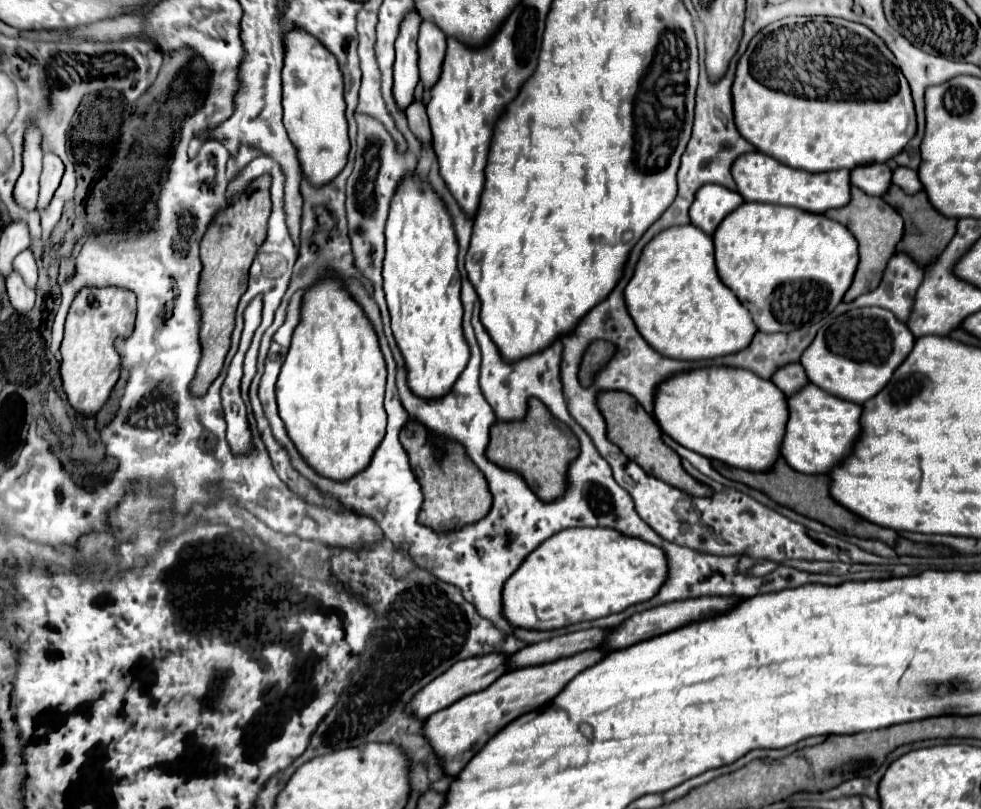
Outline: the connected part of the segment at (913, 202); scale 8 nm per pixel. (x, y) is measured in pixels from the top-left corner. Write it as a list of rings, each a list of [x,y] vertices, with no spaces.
[[[893,184],[883,194],[883,200],[889,202],[905,220],[905,234],[903,234],[903,240],[897,244],[897,252],[913,254],[917,258],[917,262],[921,262],[923,266],[927,266],[931,260],[935,260],[941,254],[941,248],[945,248],[949,244],[949,240],[955,236],[957,220],[951,220],[951,218],[945,218],[943,214],[937,214],[931,208],[931,204],[927,200],[927,194],[923,190],[913,194],[913,196],[909,196],[899,186]]]

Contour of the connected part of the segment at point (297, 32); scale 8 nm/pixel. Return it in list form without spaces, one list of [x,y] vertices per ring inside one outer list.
[[[303,28],[289,30],[285,34],[283,46],[283,122],[291,142],[297,148],[297,158],[303,174],[313,186],[323,186],[343,170],[345,156],[349,152],[343,76],[337,58],[329,54],[329,50],[325,50],[325,46]]]

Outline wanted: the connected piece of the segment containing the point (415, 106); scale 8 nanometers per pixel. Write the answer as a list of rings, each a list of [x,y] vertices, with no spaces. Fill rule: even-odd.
[[[413,100],[407,110],[407,120],[409,120],[409,128],[413,130],[413,134],[421,140],[421,142],[429,142],[431,140],[431,128],[429,128],[429,118],[425,112],[425,104],[421,100]]]

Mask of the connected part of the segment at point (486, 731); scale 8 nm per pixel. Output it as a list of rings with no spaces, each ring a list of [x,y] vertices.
[[[593,648],[593,650],[585,650],[581,654],[575,654],[569,658],[559,658],[555,662],[547,662],[541,666],[525,666],[521,670],[507,672],[497,682],[493,682],[489,688],[469,694],[469,696],[457,700],[455,704],[439,710],[437,714],[429,716],[425,734],[427,734],[435,754],[439,754],[439,758],[443,760],[445,772],[449,776],[457,776],[463,770],[463,766],[501,728],[505,728],[515,718],[549,704],[565,688],[565,684],[569,680],[573,680],[579,672],[587,670],[589,666],[595,666],[597,662],[601,662],[607,654],[609,654],[609,650],[605,650],[605,648],[603,650]]]

